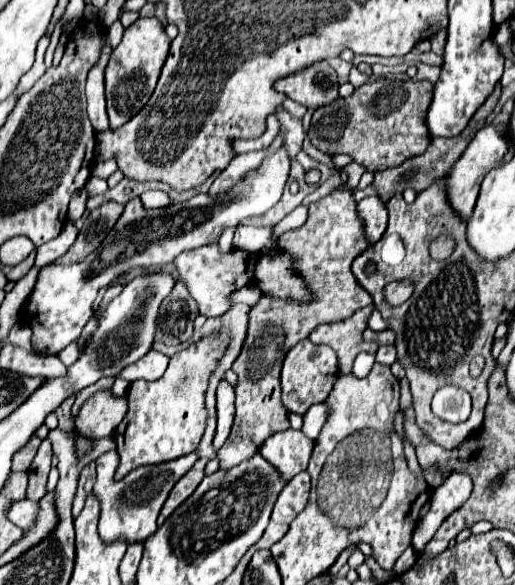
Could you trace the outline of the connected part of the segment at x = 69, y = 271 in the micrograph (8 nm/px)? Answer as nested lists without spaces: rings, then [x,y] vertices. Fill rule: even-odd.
[[[280,147],[262,161],[260,169],[248,171],[244,179],[224,195],[198,193],[188,201],[178,201],[166,209],[160,209],[160,213],[146,211],[138,197],[130,199],[114,229],[84,261],[72,265],[50,263],[40,269],[38,283],[24,309],[24,317],[32,329],[32,349],[40,355],[58,355],[66,345],[74,343],[92,317],[98,289],[108,287],[118,275],[134,267],[162,267],[174,261],[174,257],[182,251],[218,241],[226,227],[234,227],[246,217],[264,215],[280,201],[288,173],[290,157],[288,151]],[[152,215],[156,217],[152,219]]]

